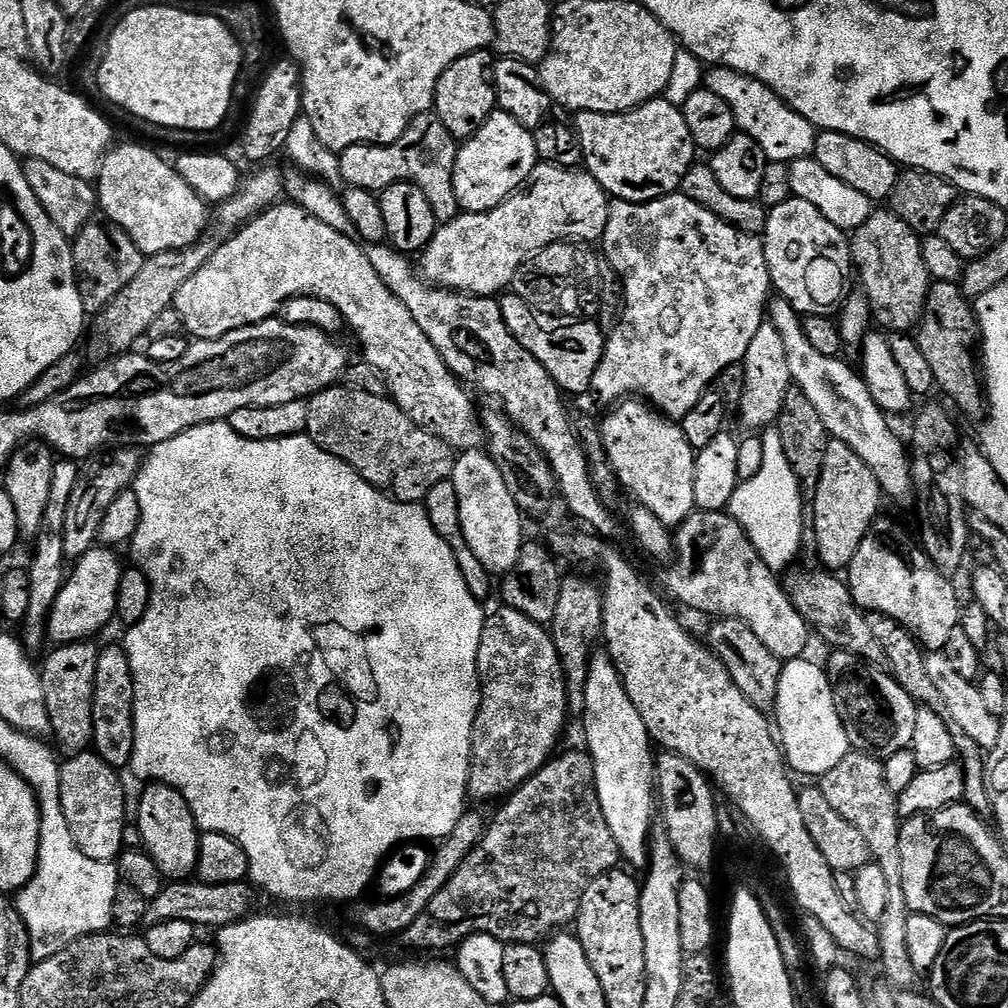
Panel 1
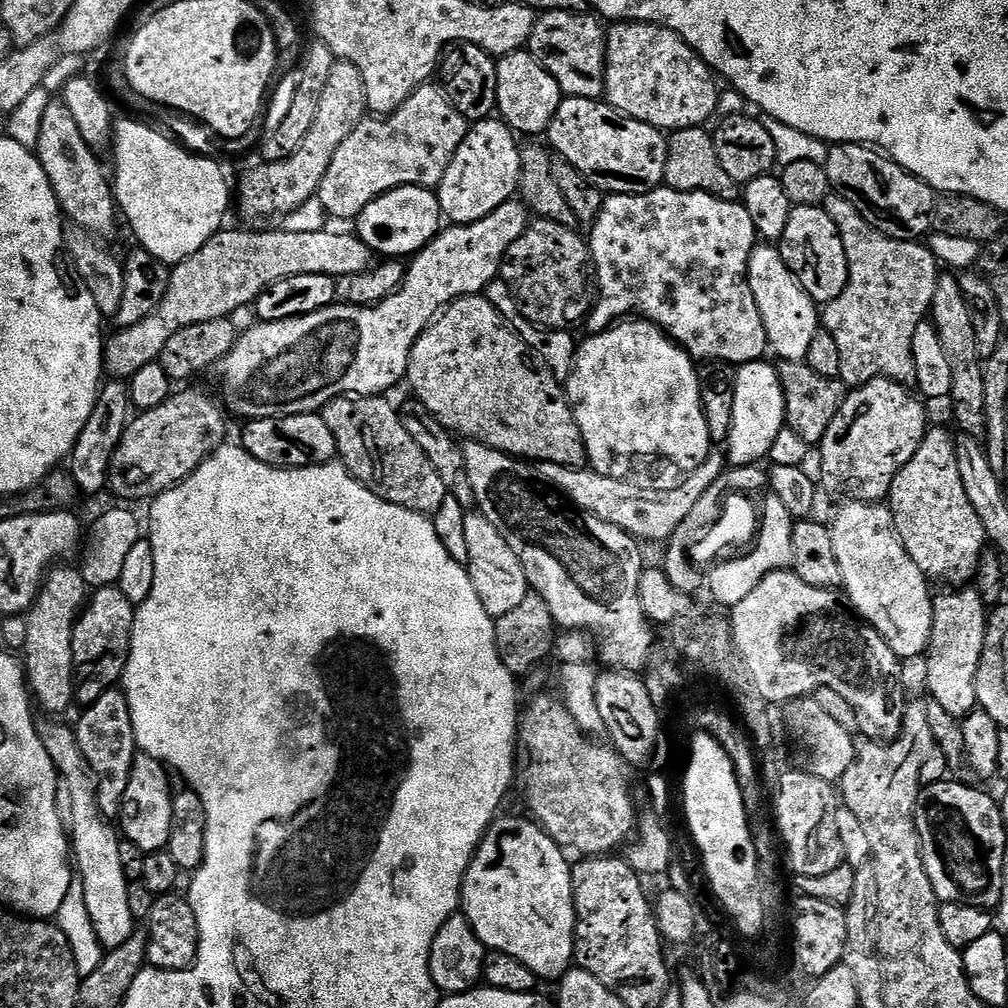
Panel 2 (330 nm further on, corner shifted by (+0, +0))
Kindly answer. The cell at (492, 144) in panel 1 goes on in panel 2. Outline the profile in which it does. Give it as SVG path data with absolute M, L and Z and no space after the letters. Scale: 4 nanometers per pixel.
M489 118L475 121L469 127L462 146L454 154L442 182L438 186L440 198L440 210L445 221L453 225L473 224L482 218L489 216L498 206L502 206L507 200L517 195L520 187L520 149L522 147L517 133L513 132L503 120Z

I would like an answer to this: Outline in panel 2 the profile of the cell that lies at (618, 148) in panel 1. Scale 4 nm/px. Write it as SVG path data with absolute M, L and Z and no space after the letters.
M581 96L561 99L548 127L546 140L559 159L561 156L570 167L577 168L589 185L605 194L641 196L664 184L668 157L665 133L646 122L623 116L607 102Z

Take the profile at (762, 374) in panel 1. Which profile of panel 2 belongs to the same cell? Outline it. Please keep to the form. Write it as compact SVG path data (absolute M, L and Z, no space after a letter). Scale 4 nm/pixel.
M760 242L752 249L748 263L748 285L762 314L762 326L766 330L769 349L773 353L776 351L780 360L807 361L810 341L822 326L822 312L786 266L779 247Z

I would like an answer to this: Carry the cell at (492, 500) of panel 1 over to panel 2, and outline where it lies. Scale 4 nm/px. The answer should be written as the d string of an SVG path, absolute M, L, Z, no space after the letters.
M478 510L469 511L464 521L468 551L466 567L468 576L474 582L474 590L478 590L478 598L482 598L482 606L486 606L492 617L510 614L510 610L515 610L522 603L522 598L526 598L530 591L524 564L518 558L518 554L510 550L506 538L498 534L494 522L487 520Z

